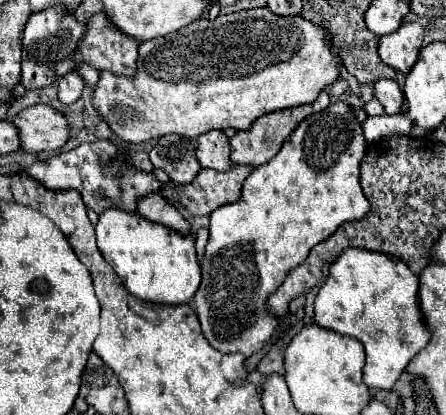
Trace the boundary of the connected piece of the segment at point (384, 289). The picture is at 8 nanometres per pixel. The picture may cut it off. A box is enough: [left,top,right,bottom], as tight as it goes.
[314,249,430,391]

